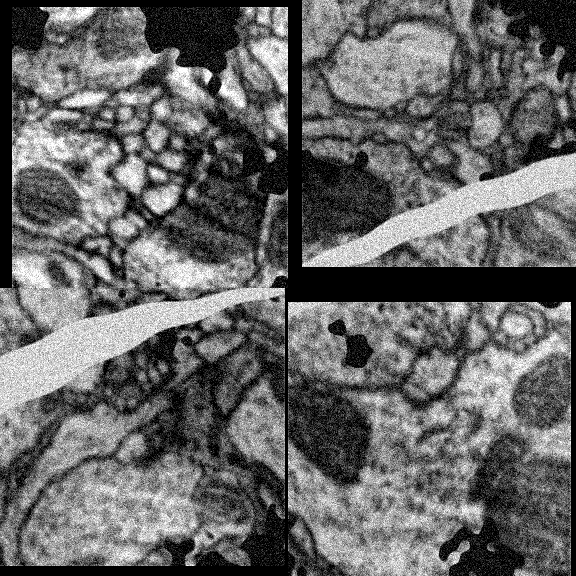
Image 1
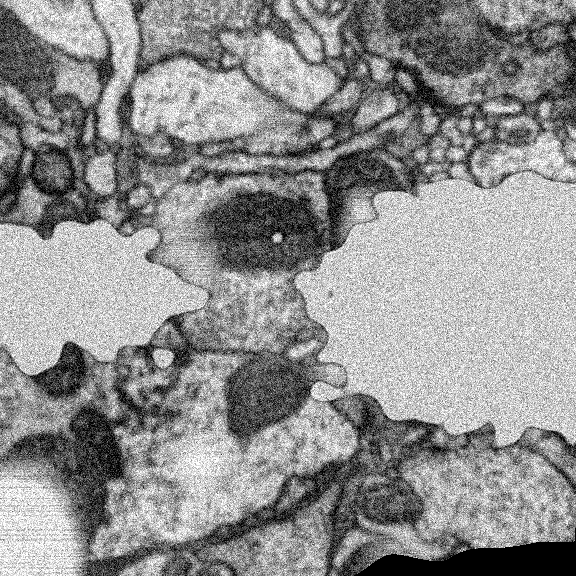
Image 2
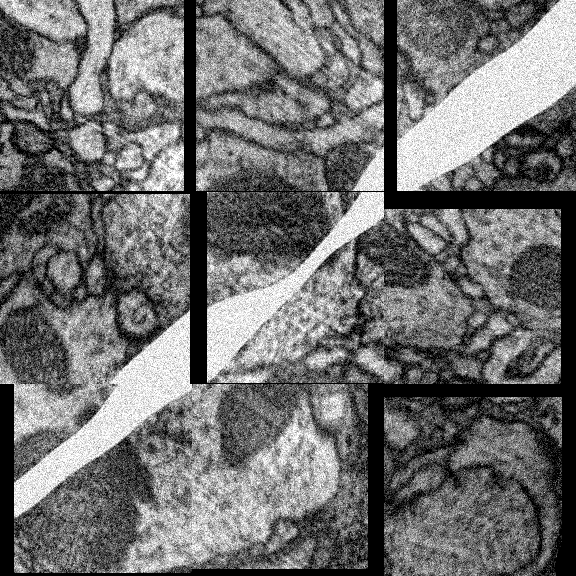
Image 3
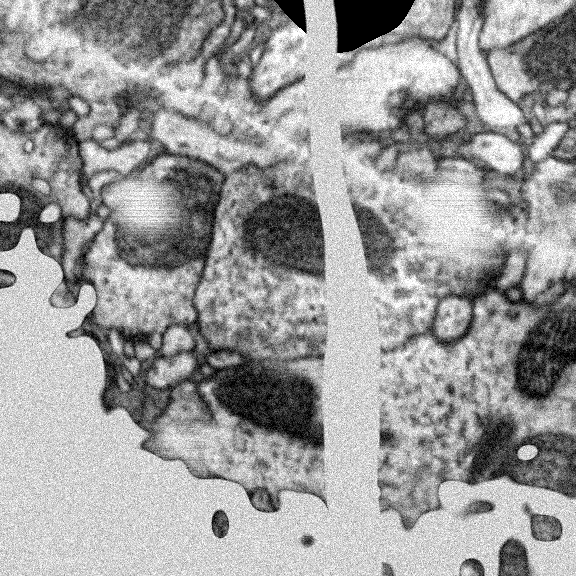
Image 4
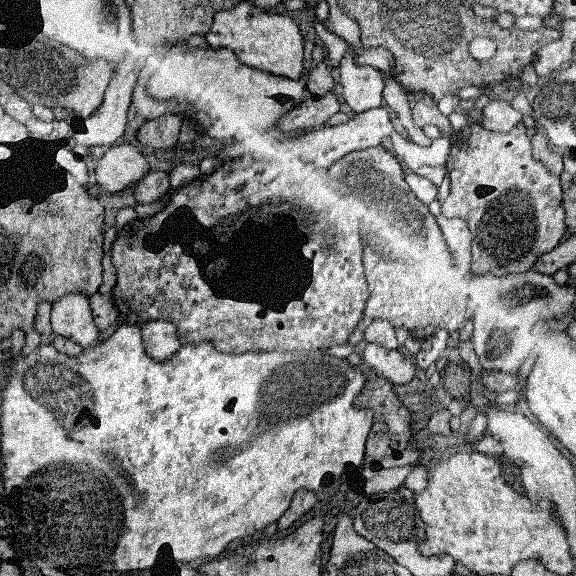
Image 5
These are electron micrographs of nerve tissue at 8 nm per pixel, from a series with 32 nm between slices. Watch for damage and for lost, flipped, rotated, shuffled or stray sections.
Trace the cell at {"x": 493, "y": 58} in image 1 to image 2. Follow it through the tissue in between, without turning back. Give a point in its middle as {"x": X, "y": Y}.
{"x": 89, "y": 136}

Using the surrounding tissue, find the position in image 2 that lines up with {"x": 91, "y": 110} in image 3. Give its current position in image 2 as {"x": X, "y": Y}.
{"x": 111, "y": 141}

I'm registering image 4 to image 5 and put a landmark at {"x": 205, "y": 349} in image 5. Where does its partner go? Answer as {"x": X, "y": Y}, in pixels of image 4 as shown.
{"x": 414, "y": 339}

